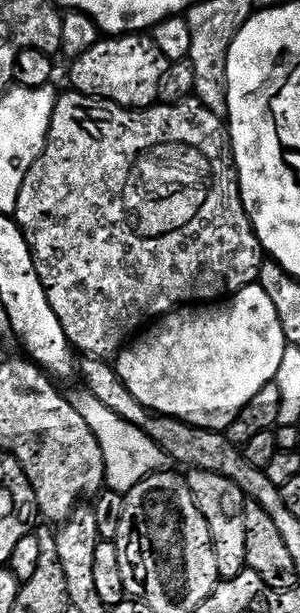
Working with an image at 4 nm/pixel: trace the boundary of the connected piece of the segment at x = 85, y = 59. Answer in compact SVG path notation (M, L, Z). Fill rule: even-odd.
M106 36L98 39L91 51L72 62L73 70L69 77L73 80L72 88L76 92L136 111L158 104L159 83L163 83L163 75L167 75L170 64L163 51L155 47L152 36Z

